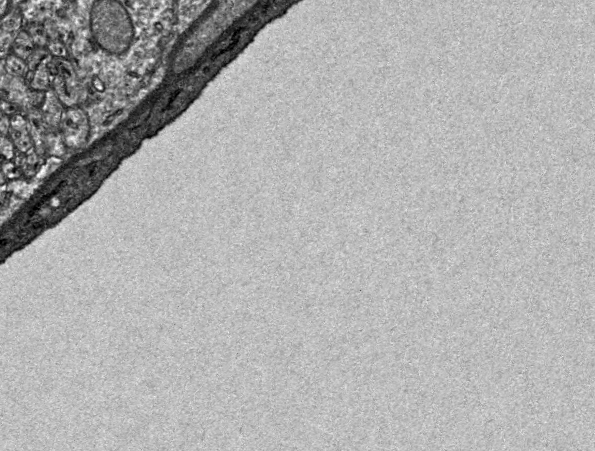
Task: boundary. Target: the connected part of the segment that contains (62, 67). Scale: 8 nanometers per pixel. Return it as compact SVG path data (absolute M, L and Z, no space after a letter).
M54 57L51 71L51 86L65 108L78 106L80 83L68 58Z

